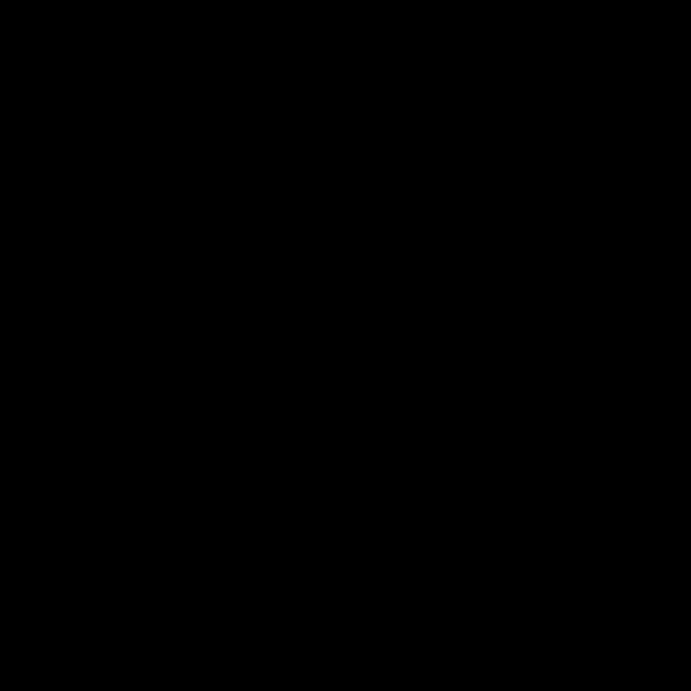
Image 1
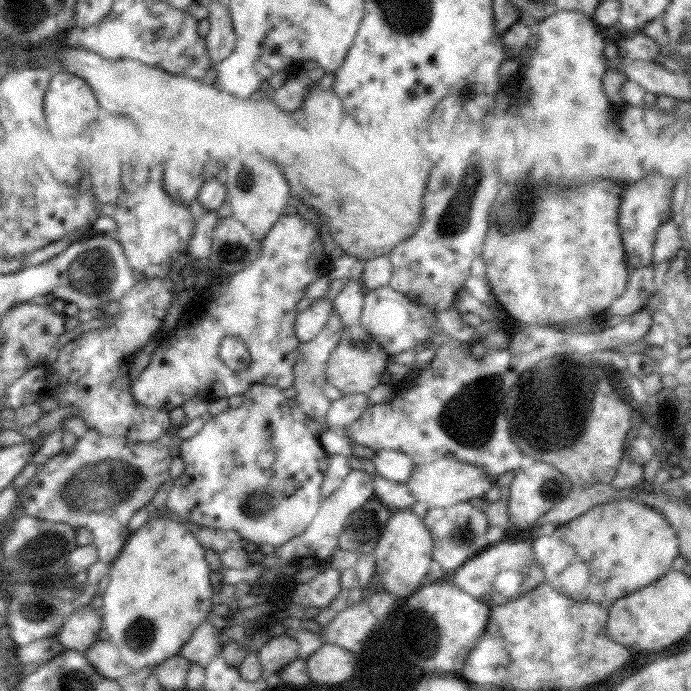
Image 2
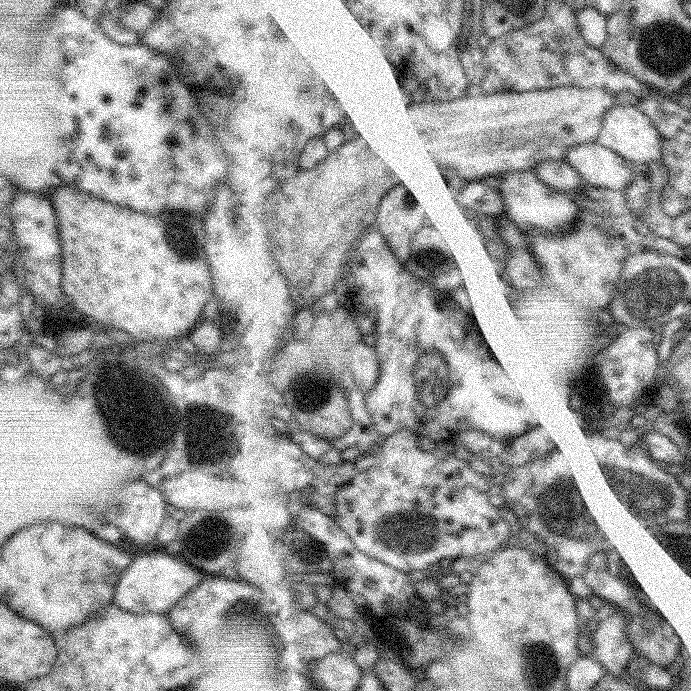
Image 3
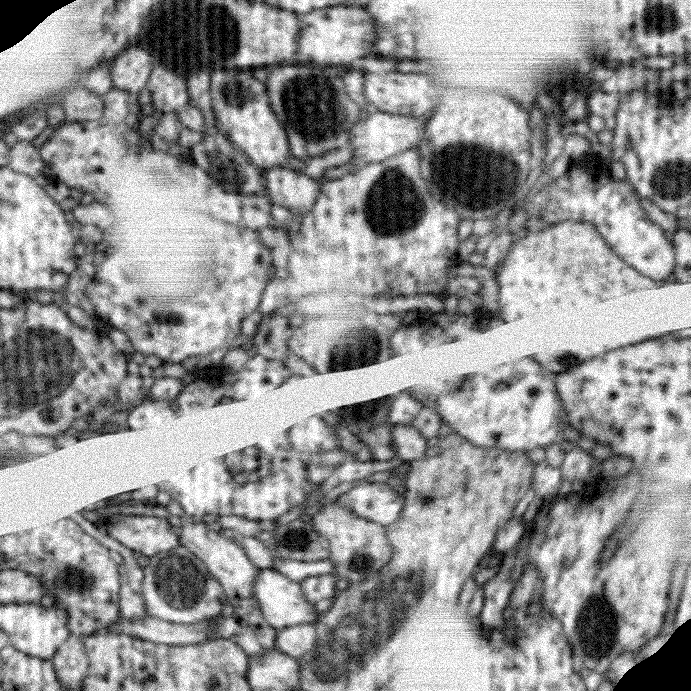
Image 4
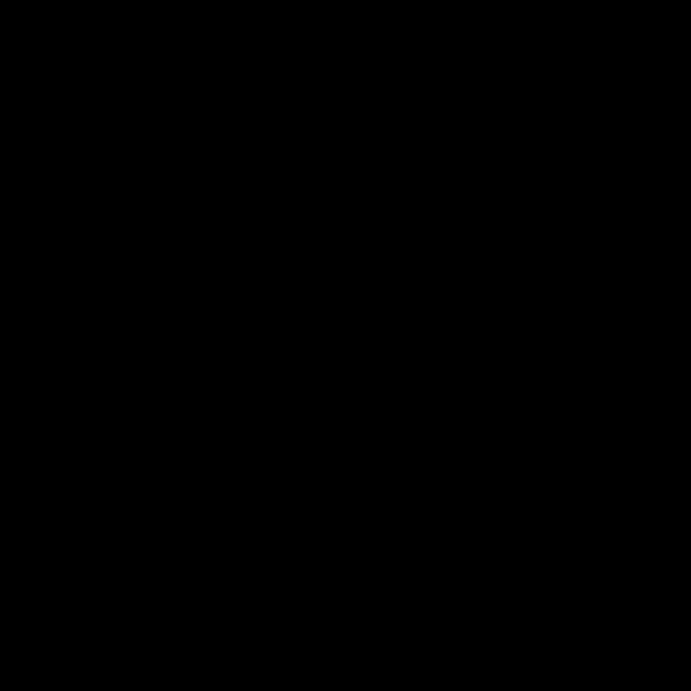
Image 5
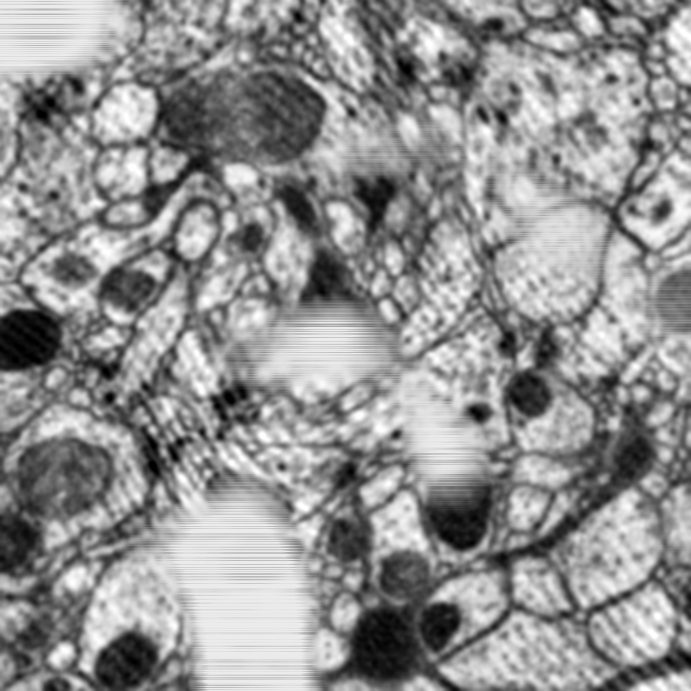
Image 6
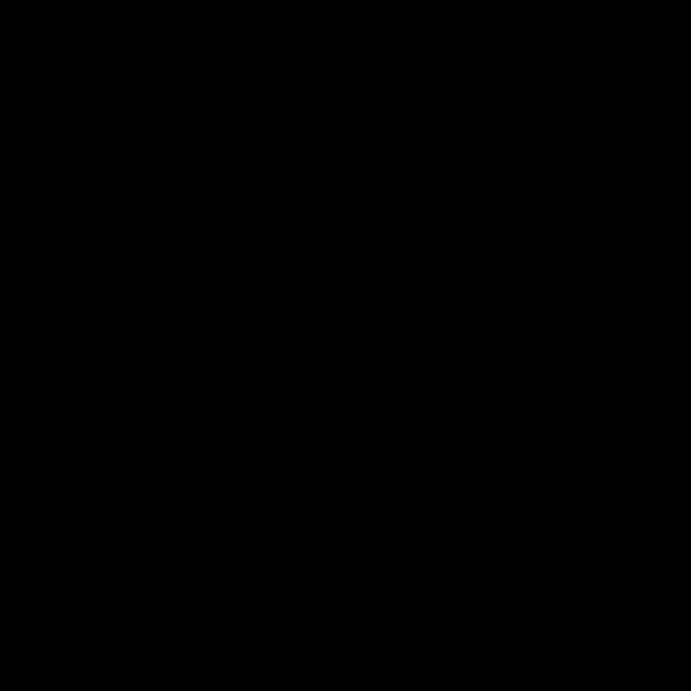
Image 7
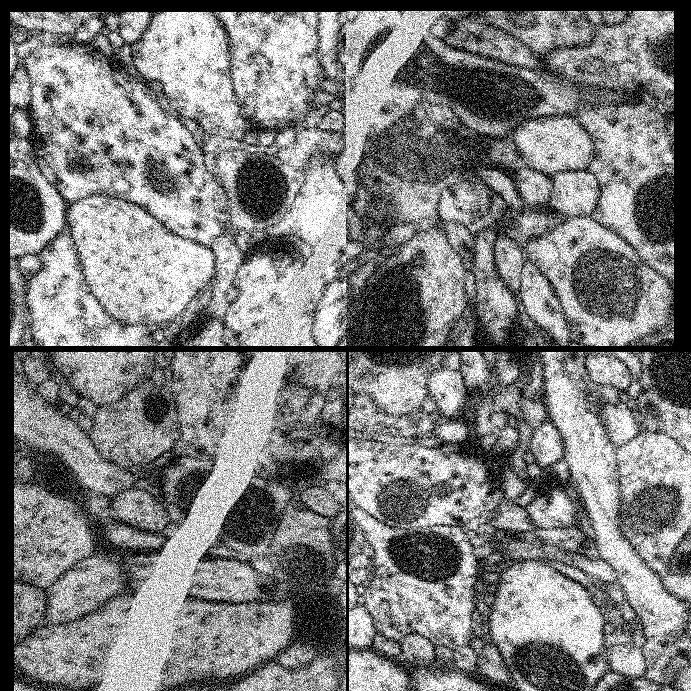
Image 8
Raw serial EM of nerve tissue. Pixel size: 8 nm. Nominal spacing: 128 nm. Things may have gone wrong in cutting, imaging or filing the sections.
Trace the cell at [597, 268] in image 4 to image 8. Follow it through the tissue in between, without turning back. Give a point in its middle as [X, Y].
[140, 271]

